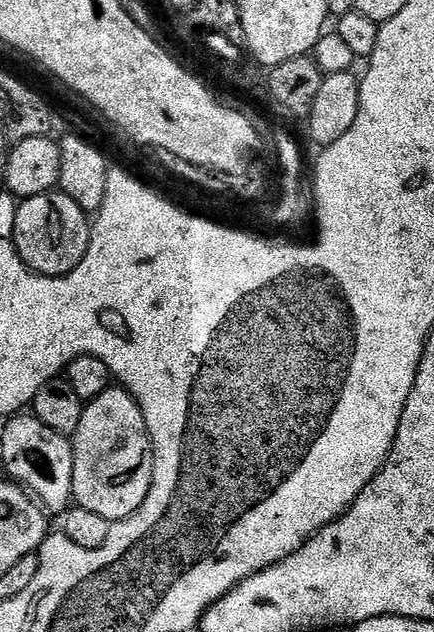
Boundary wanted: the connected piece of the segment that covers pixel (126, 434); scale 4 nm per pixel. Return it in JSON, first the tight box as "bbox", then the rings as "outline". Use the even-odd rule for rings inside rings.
{"bbox":[73,388,153,524],"outline":[[[112,388],[86,403],[81,424],[73,435],[73,445],[73,498],[78,506],[97,512],[97,516],[105,516],[105,520],[113,524],[141,508],[153,480],[153,452],[145,416],[141,416],[141,408],[128,390]]]}

